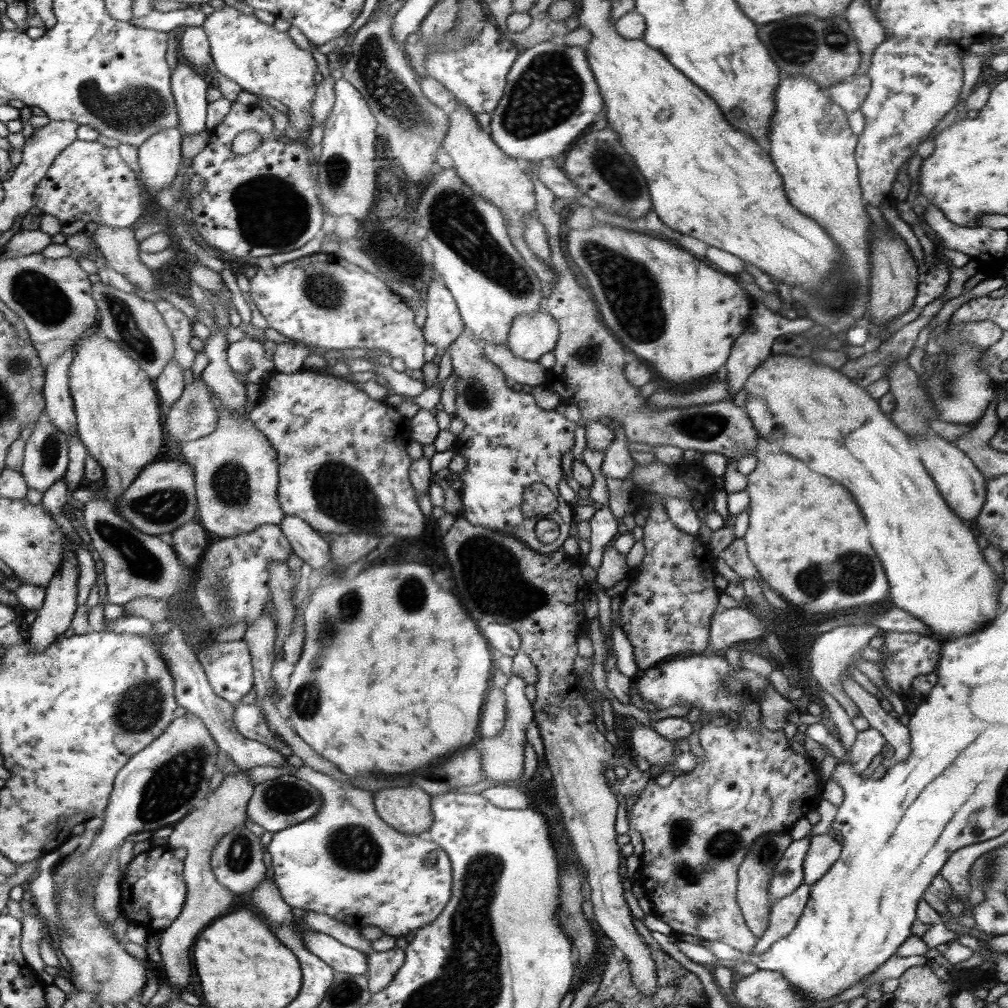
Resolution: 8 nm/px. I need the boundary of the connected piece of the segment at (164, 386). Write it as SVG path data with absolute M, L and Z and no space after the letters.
M172 358L168 366L164 366L164 372L155 378L154 386L159 398L160 406L165 411L172 406L184 391L184 372L178 362Z

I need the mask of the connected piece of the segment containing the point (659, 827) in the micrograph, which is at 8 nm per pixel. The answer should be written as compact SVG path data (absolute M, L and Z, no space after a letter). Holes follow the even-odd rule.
M711 721L704 725L699 733L699 745L706 752L704 761L698 758L694 769L682 773L668 786L660 786L650 779L638 801L626 811L630 830L639 832L644 841L639 874L645 888L644 897L652 902L653 913L676 935L698 936L708 943L726 943L742 953L752 953L757 939L745 923L736 900L738 867L756 839L769 833L790 834L795 822L816 811L823 799L821 792L825 784L819 775L819 766L792 749L783 729L770 731L761 723L758 732L751 731L745 722ZM740 780L748 780L748 784L740 786ZM732 792L736 798L730 798Z

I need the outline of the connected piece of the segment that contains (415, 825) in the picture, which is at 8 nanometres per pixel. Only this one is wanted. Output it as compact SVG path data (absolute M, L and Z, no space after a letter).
M382 788L373 800L380 819L408 836L426 836L432 827L430 795L420 788Z

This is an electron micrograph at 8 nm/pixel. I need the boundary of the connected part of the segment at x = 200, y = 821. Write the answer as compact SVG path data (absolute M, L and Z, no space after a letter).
M240 769L237 773L226 775L220 786L209 793L206 806L191 811L173 826L174 832L169 837L167 847L171 849L186 848L187 856L183 861L183 880L187 886L187 897L178 918L162 931L160 938L160 954L163 971L171 988L175 991L184 990L190 984L190 948L198 932L204 930L204 924L210 924L214 918L222 916L232 902L234 893L219 884L212 873L210 859L216 843L228 832L245 827L247 806L253 795L253 782L249 771Z

